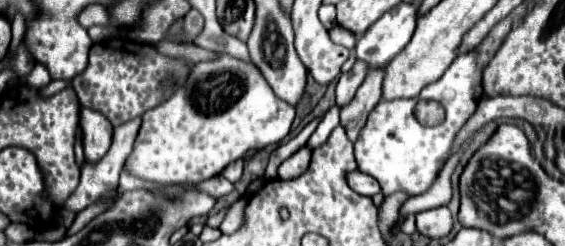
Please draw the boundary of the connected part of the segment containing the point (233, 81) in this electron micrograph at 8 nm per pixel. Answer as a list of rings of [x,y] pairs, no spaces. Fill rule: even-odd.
[[[224,52],[216,54],[216,60],[194,64],[184,84],[172,94],[170,100],[144,112],[136,146],[126,160],[126,168],[134,176],[160,184],[198,184],[220,174],[220,170],[226,168],[230,162],[244,158],[248,150],[262,150],[270,144],[278,144],[288,136],[294,120],[294,108],[290,108],[290,104],[286,106],[286,102],[276,98],[266,78],[262,78],[258,66],[254,66],[254,62],[244,62]]]

